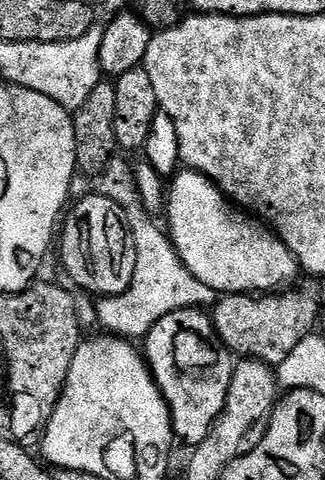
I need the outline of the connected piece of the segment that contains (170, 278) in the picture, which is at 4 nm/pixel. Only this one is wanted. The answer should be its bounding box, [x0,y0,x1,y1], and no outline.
[96,161,218,341]

